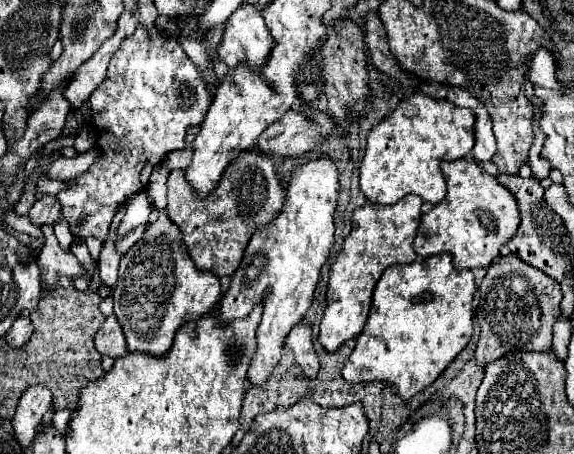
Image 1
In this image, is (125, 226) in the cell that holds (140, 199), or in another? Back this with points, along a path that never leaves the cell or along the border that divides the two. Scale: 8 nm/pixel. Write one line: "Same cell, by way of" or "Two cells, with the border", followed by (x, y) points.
Same cell, by way of (136, 213)

